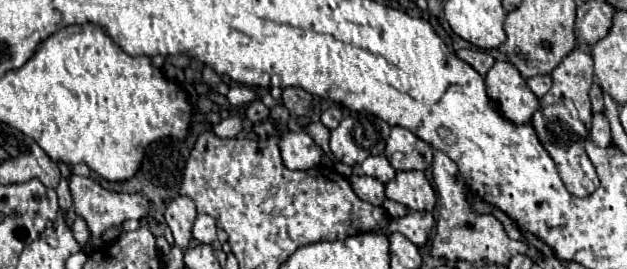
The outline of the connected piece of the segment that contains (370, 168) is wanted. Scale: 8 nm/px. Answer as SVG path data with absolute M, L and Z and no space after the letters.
M370 156L362 164L354 166L354 174L370 176L370 178L376 178L382 184L386 184L386 182L390 182L394 178L396 172L394 172L394 168L390 166L390 162L384 156Z

